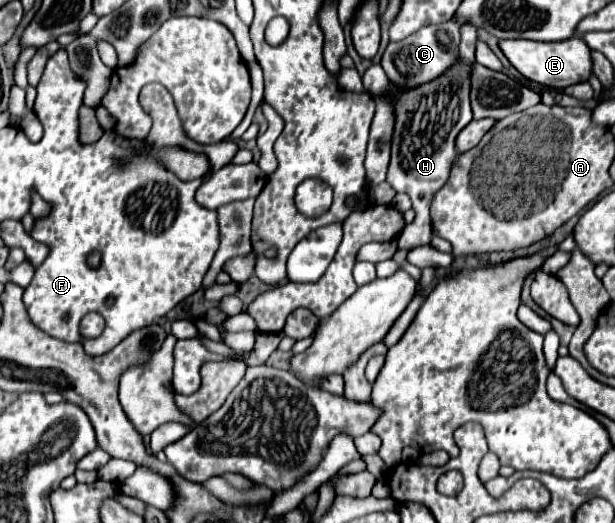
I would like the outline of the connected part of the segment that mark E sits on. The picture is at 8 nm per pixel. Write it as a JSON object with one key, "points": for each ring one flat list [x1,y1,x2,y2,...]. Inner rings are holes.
{"points":[[570,38,568,42,534,42,534,40,500,40,498,42,504,56,510,60,510,64,528,80,538,82,548,88,566,88,578,82,588,80,592,74,592,58,590,48,582,38]]}

